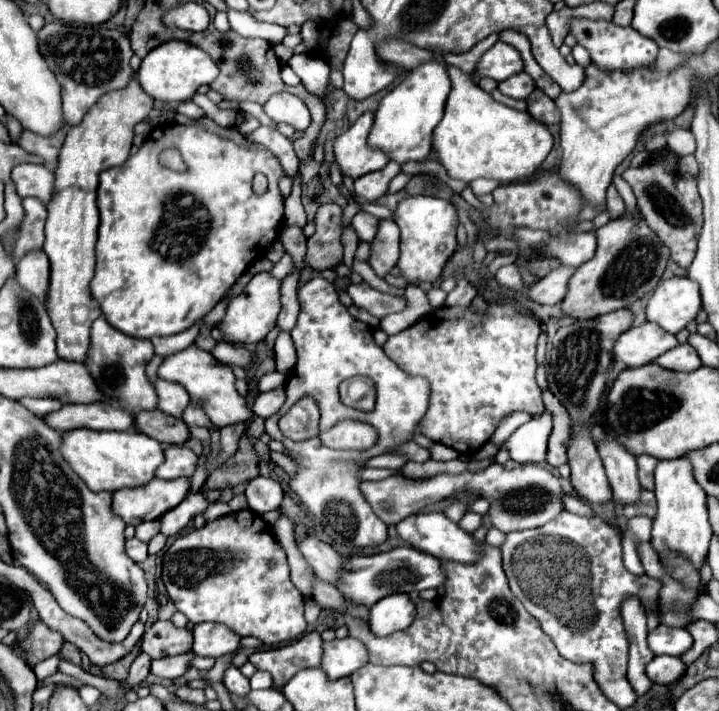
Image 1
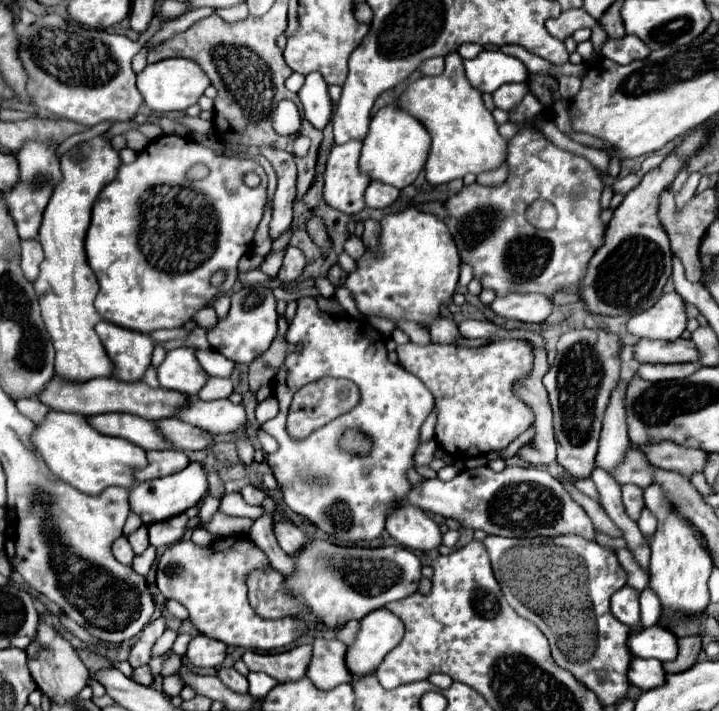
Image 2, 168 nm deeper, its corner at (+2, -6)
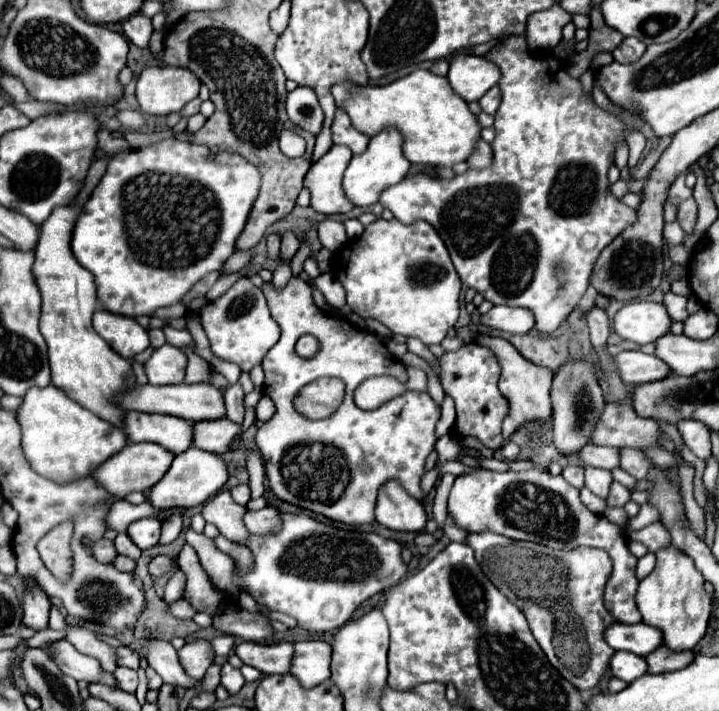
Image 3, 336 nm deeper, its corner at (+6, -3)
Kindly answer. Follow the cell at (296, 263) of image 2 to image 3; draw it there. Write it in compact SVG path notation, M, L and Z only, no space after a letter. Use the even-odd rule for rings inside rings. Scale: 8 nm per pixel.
M294 231L282 233L282 249L280 249L280 257L282 257L282 259L292 259L292 257L296 255L298 247L300 247L300 241L298 241L298 237L294 235Z

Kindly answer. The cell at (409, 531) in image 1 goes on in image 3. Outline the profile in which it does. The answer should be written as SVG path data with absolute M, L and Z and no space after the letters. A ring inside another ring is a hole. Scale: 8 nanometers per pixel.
M398 479L386 481L378 489L376 521L392 531L424 531L426 511L418 499L406 493Z

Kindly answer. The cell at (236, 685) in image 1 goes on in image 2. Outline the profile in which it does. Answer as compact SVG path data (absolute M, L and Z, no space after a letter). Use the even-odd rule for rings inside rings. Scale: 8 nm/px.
M220 668L218 676L230 690L234 690L234 692L248 692L248 680L242 674L238 674L234 668Z

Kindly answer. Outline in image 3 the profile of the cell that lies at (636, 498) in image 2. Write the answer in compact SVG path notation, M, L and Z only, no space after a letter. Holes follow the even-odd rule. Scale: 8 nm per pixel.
M614 481L610 485L610 493L608 493L608 499L606 499L608 507L624 507L628 501L630 501L630 491L624 485Z

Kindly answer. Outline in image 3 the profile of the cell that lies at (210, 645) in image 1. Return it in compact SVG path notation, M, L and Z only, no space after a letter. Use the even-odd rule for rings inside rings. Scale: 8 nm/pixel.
M198 639L198 641L188 641L180 651L178 651L180 665L184 667L186 675L200 681L206 673L206 669L214 663L214 651L210 647L210 641Z

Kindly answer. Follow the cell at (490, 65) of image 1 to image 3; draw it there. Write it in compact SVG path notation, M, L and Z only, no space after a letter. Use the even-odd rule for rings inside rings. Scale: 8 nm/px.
M456 55L448 73L454 93L466 103L478 101L490 87L498 83L498 77L498 67L476 55Z

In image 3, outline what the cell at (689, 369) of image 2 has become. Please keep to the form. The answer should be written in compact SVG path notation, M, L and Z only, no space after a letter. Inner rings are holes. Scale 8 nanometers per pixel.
M622 351L618 355L612 357L618 375L624 383L650 383L650 381L658 381L664 379L670 371L670 367L654 357L654 355L646 355L642 351Z

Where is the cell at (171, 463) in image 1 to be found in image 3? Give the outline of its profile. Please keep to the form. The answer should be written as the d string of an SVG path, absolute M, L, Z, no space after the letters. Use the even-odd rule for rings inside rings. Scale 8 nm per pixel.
M128 443L122 451L108 457L102 465L98 465L90 477L94 477L112 497L124 499L132 491L150 491L170 469L174 455L160 445L154 443Z

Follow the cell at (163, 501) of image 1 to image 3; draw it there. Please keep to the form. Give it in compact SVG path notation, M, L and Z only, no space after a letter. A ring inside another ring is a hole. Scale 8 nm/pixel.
M190 447L186 453L174 457L168 473L162 477L158 485L154 485L154 489L150 491L150 503L158 509L172 509L172 507L186 509L194 505L202 505L208 497L216 495L226 481L228 481L228 467L216 453Z

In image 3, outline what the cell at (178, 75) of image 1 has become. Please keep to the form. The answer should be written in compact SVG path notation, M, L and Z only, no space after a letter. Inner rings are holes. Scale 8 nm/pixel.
M146 67L138 75L136 99L148 115L170 115L198 97L200 81L190 69L182 67Z

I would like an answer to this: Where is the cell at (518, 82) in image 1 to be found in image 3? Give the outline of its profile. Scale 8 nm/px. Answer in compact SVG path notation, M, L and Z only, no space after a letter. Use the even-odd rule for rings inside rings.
M492 87L478 103L480 103L480 107L482 107L484 113L494 115L498 111L498 105L500 105L500 89L498 87Z

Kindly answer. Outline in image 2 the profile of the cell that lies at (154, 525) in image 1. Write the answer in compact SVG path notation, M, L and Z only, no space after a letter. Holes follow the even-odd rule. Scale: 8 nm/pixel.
M142 524L136 532L132 532L130 536L128 536L128 542L132 544L132 548L134 548L134 552L136 554L142 554L146 548L148 548L148 528Z

